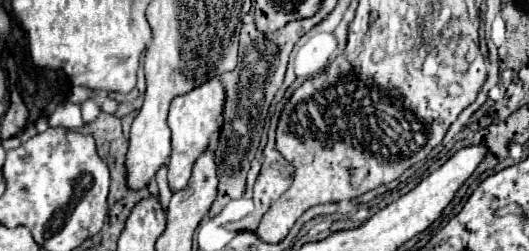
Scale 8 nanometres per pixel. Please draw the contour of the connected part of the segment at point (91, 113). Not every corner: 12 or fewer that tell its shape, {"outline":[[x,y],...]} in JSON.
{"outline":[[92,99],[84,101],[82,119],[92,123],[98,117],[100,109]]}

